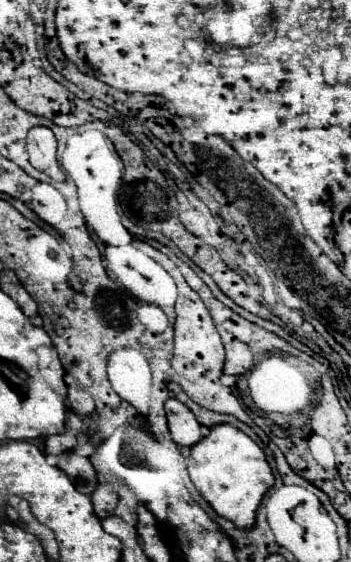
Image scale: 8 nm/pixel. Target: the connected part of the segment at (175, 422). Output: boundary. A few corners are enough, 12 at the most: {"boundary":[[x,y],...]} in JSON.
{"boundary":[[166,399],[174,443],[190,447],[202,437],[200,423],[184,403]]}

